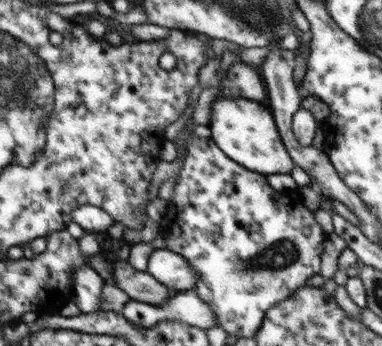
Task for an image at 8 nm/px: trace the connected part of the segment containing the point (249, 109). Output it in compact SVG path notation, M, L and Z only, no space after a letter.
M220 97L213 101L209 122L211 139L232 159L245 169L265 174L290 174L295 167L294 161L279 135L273 112L267 103L242 97Z

